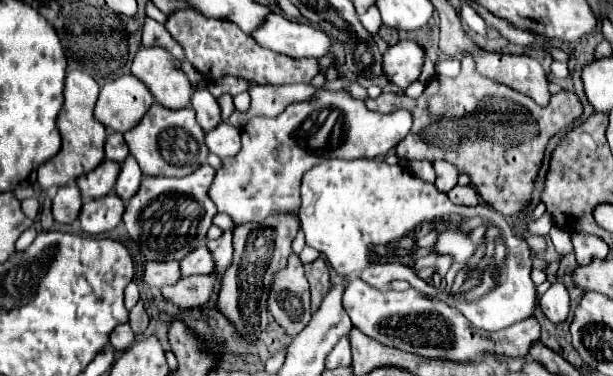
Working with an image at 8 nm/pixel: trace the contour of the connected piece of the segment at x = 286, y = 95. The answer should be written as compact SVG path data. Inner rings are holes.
M295 84L295 86L257 86L257 96L251 100L251 108L247 112L235 110L229 118L229 122L237 128L243 130L243 126L255 118L255 116L275 116L287 108L287 104L293 102L303 102L311 98L317 90L311 88L309 84Z

